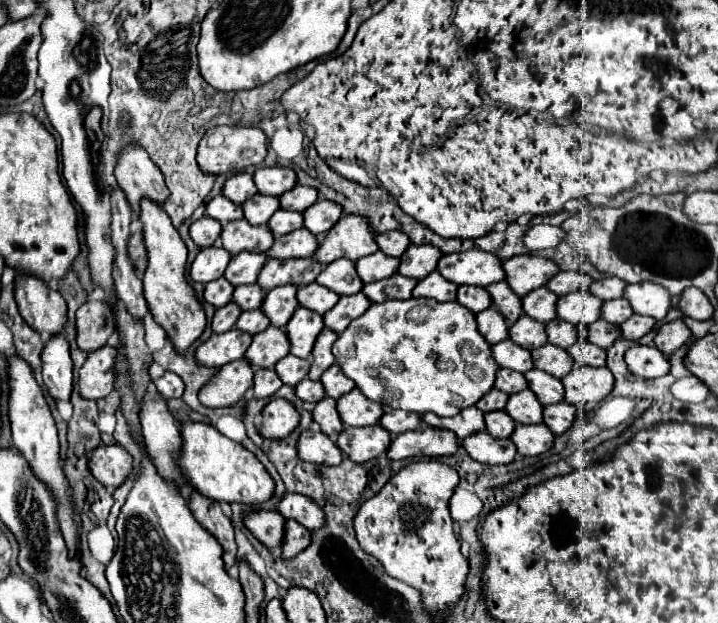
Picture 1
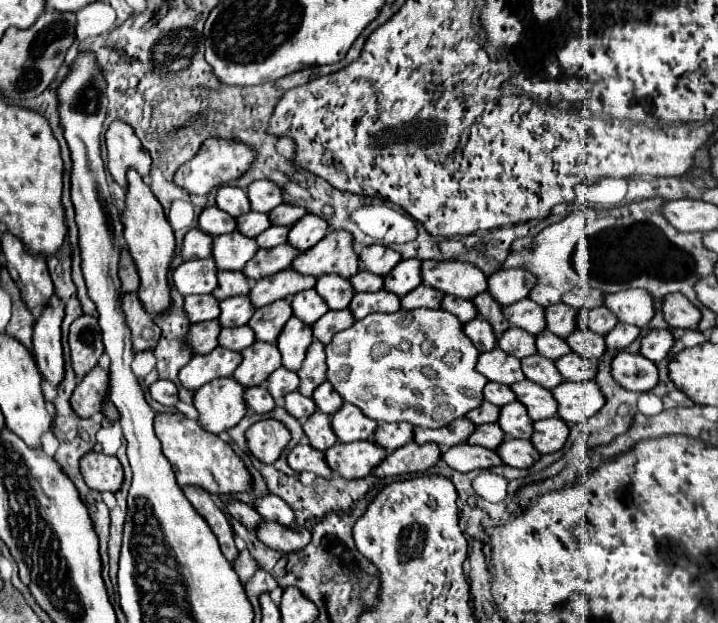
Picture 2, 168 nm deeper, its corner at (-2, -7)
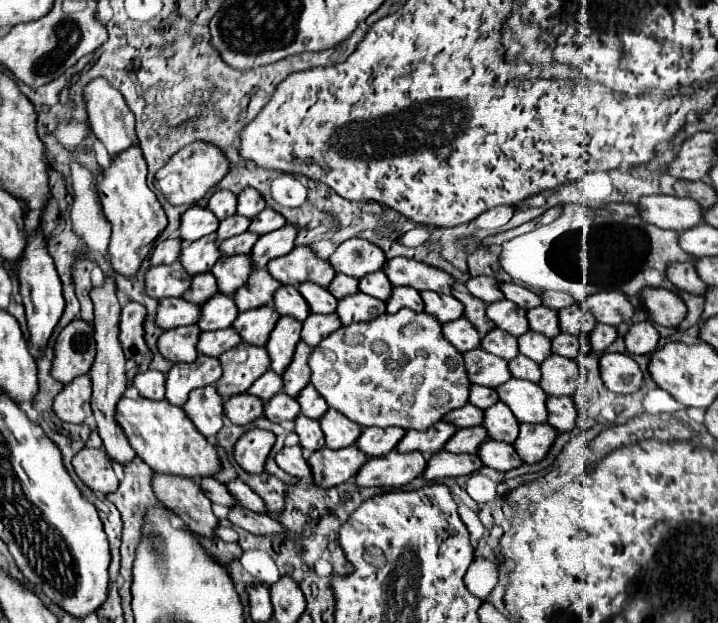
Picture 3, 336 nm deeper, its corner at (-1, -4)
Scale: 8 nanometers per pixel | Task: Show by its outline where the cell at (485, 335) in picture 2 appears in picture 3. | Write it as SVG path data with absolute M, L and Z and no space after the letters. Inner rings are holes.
M466 318L446 322L442 330L446 340L450 340L460 352L468 352L480 346L480 334L478 330L474 330L474 326L470 326L470 322L466 322Z

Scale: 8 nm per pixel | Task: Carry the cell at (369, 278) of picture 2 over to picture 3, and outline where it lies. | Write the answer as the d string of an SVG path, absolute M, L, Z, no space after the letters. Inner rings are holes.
M338 274L328 290L340 300L344 296L350 296L350 294L358 292L358 280L354 280L354 278L346 276L346 274Z

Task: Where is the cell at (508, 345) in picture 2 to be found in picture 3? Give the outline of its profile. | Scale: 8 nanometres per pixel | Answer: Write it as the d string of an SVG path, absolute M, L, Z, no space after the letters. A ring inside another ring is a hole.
M490 330L484 338L482 338L482 348L490 354L496 354L504 360L512 360L516 358L516 354L520 352L518 350L518 338L514 338L512 334L506 334L506 330Z

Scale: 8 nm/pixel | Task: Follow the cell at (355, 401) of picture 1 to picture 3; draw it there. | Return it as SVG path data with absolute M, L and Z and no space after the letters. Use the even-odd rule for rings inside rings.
M330 408L320 418L320 426L326 436L326 446L332 450L354 444L362 434L362 428L358 428L356 422L350 422L350 418L346 418L344 414L338 414L338 410L334 408Z

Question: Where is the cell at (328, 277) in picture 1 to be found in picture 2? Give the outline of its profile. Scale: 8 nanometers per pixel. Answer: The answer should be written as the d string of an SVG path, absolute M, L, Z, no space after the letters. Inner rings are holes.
M335 275L319 277L315 283L315 291L325 301L325 305L333 311L347 309L349 301L353 297L353 289L351 289L349 281L343 277L335 277Z

